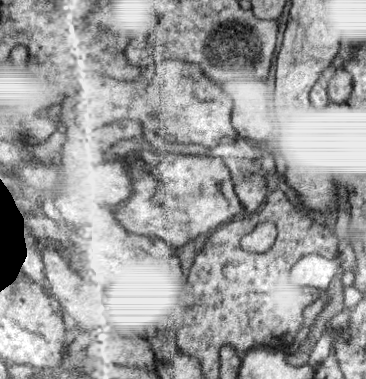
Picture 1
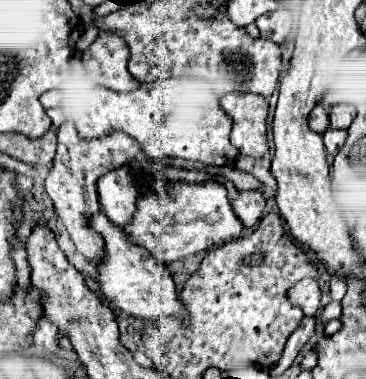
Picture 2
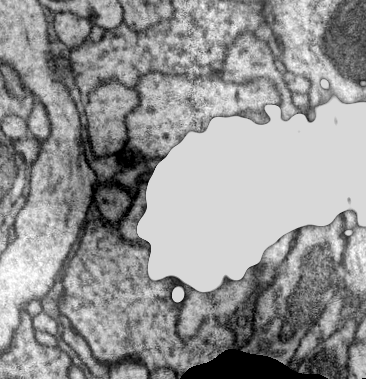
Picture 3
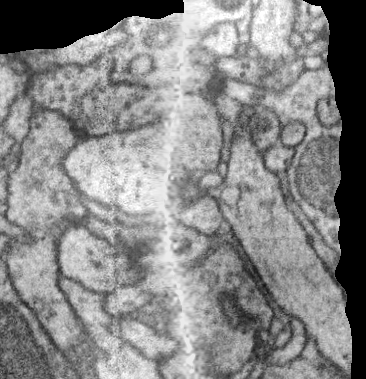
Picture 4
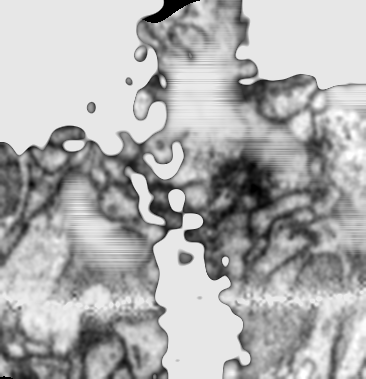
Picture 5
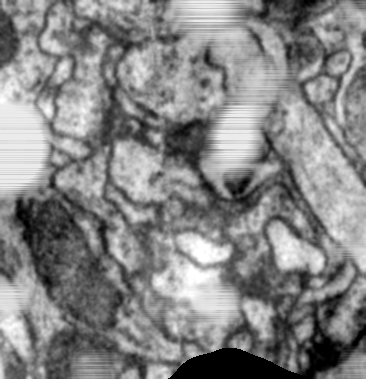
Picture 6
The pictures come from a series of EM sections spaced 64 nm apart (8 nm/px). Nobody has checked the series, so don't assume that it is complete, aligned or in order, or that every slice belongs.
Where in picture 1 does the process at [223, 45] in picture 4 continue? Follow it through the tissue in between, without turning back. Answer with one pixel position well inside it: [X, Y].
[267, 3]

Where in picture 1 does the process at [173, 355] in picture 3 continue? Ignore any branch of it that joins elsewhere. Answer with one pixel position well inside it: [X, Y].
[240, 299]

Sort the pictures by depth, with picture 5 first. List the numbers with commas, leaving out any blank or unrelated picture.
5, 6, 4, 3, 2, 1

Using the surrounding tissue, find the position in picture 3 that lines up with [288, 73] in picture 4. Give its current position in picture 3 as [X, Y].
[10, 66]

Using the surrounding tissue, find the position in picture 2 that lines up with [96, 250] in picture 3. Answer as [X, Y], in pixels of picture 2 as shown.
[270, 246]

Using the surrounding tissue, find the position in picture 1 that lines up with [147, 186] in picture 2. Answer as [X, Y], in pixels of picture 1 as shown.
[150, 170]

